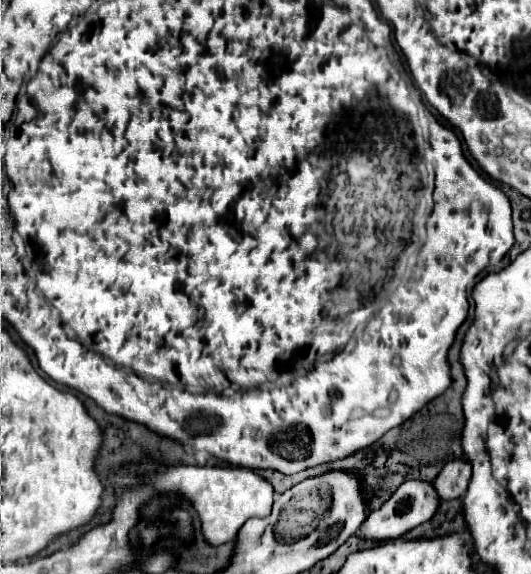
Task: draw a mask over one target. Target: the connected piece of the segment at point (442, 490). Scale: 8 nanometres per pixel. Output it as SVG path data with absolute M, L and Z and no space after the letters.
M463 458L447 462L443 466L443 470L439 472L439 476L433 480L439 500L445 502L445 500L461 498L467 490L469 478L471 478L471 464L469 462L465 462Z

